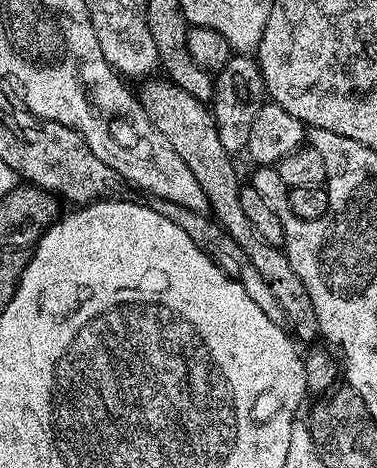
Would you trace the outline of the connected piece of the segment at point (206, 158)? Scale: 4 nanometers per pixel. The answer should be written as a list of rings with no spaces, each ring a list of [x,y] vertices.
[[[166,79],[155,80],[144,80],[143,90],[138,90],[137,93],[151,126],[161,135],[165,135],[169,147],[173,147],[173,151],[177,151],[177,155],[185,159],[185,164],[189,166],[189,171],[193,171],[197,183],[201,183],[201,191],[205,191],[214,220],[218,221],[221,228],[238,243],[241,251],[245,251],[253,267],[261,271],[261,279],[269,283],[273,295],[277,295],[277,303],[281,303],[284,318],[288,322],[292,321],[289,329],[294,340],[302,343],[311,341],[314,337],[318,338],[319,324],[313,311],[313,299],[309,299],[309,291],[305,291],[301,275],[293,271],[293,263],[289,263],[286,252],[280,246],[270,245],[259,238],[257,231],[253,231],[253,223],[249,223],[249,219],[245,219],[245,211],[241,211],[239,173],[231,162],[234,161],[232,154],[228,153],[225,147],[221,147],[221,135],[217,135],[215,119],[210,108],[204,102],[195,99],[189,91],[183,91],[174,82]]]

